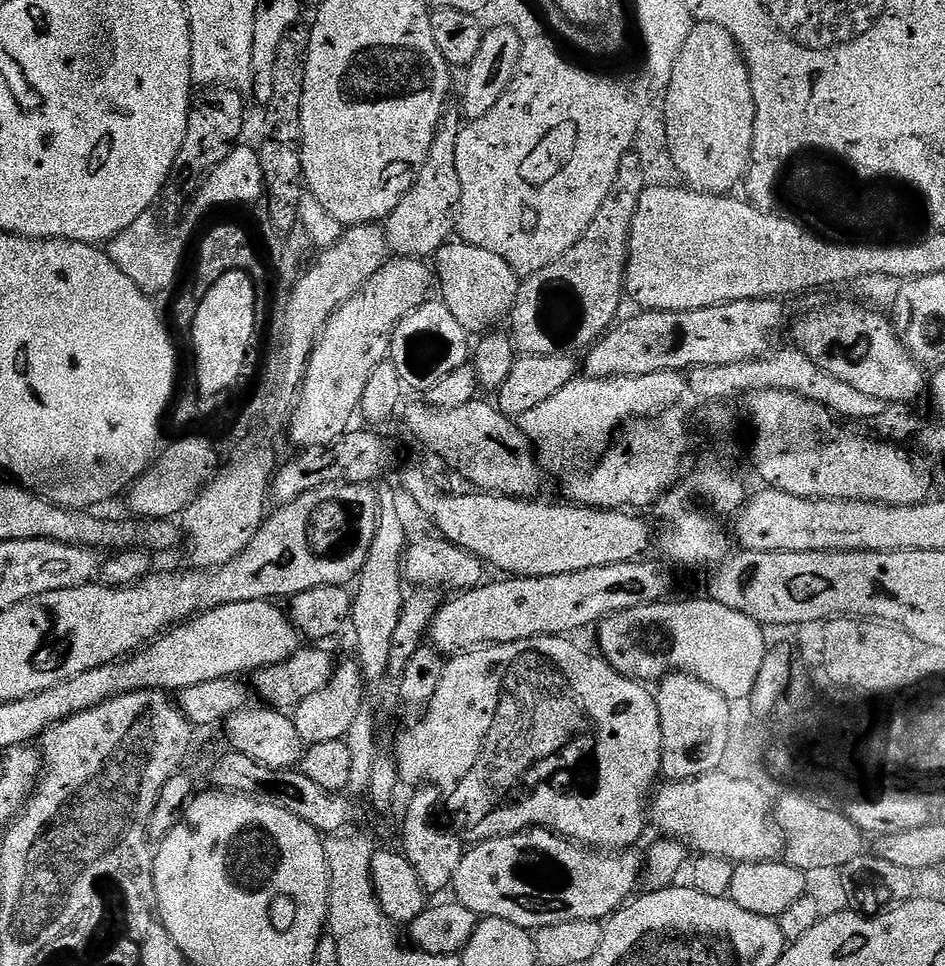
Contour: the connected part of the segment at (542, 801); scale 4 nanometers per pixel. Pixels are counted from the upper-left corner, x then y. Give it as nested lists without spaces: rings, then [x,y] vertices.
[[[535,636],[518,642],[481,646],[475,650],[465,650],[453,655],[444,665],[442,682],[438,682],[438,690],[432,701],[426,705],[426,711],[423,713],[425,716],[413,728],[406,729],[396,740],[394,757],[401,781],[412,785],[418,783],[419,780],[424,780],[437,793],[442,791],[442,786],[438,786],[436,780],[440,782],[446,780],[448,784],[456,784],[456,780],[464,776],[466,770],[470,768],[474,752],[478,748],[478,740],[488,728],[494,716],[498,698],[504,692],[504,836],[515,832],[527,832],[530,828],[547,828],[549,832],[559,833],[573,842],[591,846],[596,850],[628,850],[636,846],[632,844],[638,843],[640,835],[644,832],[646,805],[657,783],[656,776],[661,775],[662,726],[658,718],[656,697],[651,691],[647,692],[644,689],[647,687],[643,683],[619,676],[599,655],[591,656],[590,653],[583,652],[578,645],[571,644],[568,640],[571,639],[564,636]]]

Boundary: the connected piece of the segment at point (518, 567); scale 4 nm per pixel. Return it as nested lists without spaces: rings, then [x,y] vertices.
[[[408,468],[401,474],[400,480],[404,483],[404,488],[408,491],[408,496],[432,519],[432,524],[437,528],[439,535],[445,540],[449,540],[452,544],[456,544],[462,550],[473,552],[474,555],[484,561],[485,565],[501,568],[501,573],[511,574],[516,578],[525,576],[557,576],[558,574],[570,574],[578,570],[590,570],[598,566],[610,566],[611,564],[630,564],[633,563],[648,547],[653,547],[654,532],[648,529],[648,524],[644,520],[639,520],[639,515],[633,514],[628,510],[601,510],[599,508],[586,508],[583,506],[573,506],[568,504],[539,504],[536,498],[513,498],[511,496],[497,496],[495,494],[472,494],[476,496],[440,496],[440,492],[434,485],[428,481],[428,476],[420,468]]]

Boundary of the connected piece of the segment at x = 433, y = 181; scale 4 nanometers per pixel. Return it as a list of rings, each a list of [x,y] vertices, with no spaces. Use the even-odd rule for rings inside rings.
[[[445,107],[444,116],[436,127],[436,137],[430,146],[430,154],[426,162],[416,174],[416,181],[412,184],[407,194],[394,206],[394,210],[388,215],[387,220],[383,221],[387,249],[396,258],[432,258],[435,257],[438,249],[443,244],[449,243],[450,237],[454,232],[454,217],[460,207],[460,195],[462,194],[462,182],[458,182],[458,158],[456,157],[456,147],[458,146],[458,134],[462,127],[462,112],[459,107]]]

